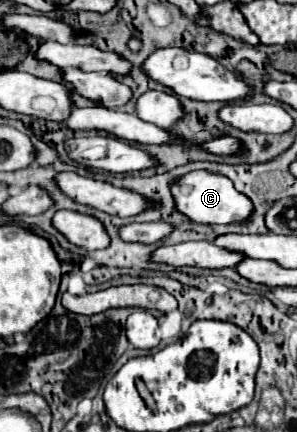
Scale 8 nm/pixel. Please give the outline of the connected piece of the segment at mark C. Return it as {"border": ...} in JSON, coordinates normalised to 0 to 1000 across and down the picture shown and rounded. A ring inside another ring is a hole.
{"border":[[[650,394],[609,407],[596,421],[576,426],[576,454],[589,468],[589,486],[630,500],[663,519],[778,519],[778,514],[825,514],[832,500],[852,491],[852,472],[832,454],[791,440],[785,421],[751,403],[717,403],[697,394]]]}

